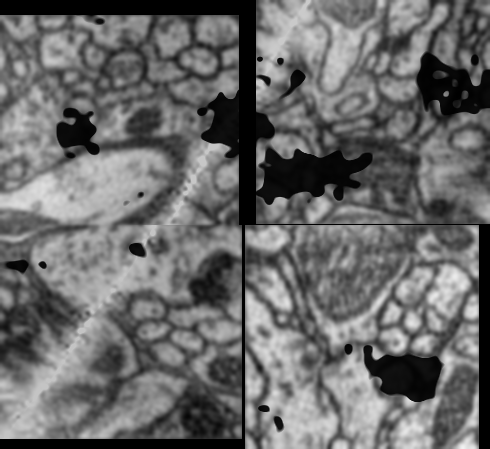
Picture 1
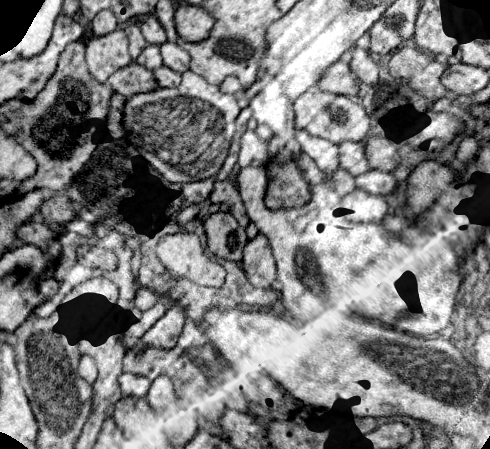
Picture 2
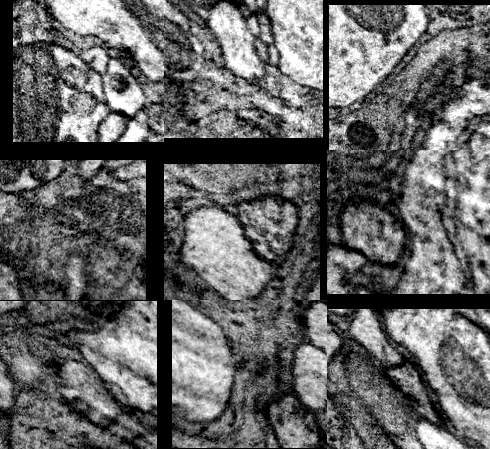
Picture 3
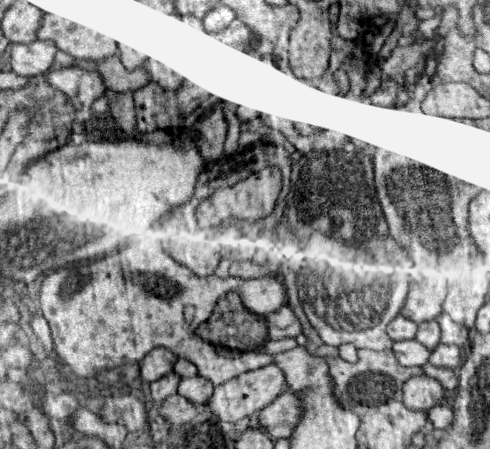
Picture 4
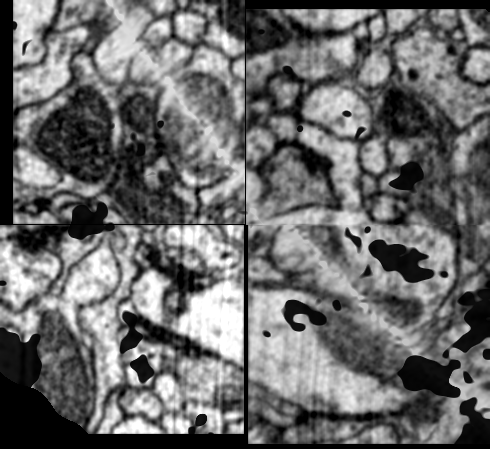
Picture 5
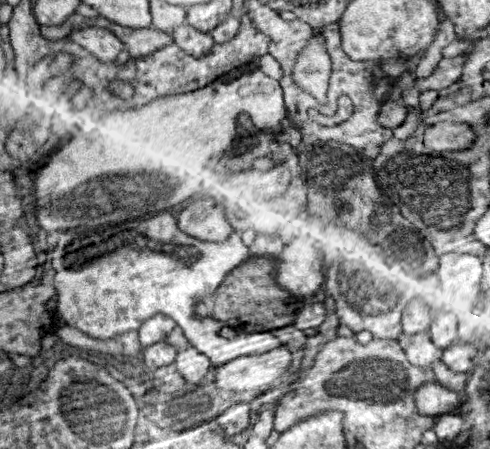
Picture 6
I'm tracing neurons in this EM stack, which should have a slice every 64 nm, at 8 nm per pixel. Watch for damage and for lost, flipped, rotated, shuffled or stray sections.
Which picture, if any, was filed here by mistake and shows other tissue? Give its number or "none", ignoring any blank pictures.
3

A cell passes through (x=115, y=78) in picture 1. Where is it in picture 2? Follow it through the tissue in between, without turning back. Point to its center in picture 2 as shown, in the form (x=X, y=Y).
(x=244, y=432)

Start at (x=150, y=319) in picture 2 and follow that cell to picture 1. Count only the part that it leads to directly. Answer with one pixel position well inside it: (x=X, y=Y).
(x=278, y=74)

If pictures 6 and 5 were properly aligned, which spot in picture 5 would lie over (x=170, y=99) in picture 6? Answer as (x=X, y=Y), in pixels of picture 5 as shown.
(x=219, y=359)

